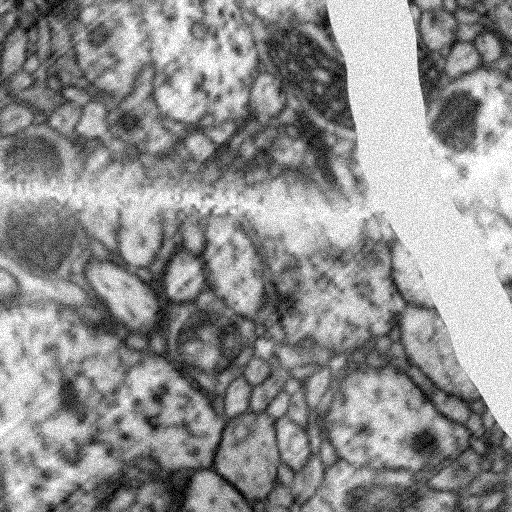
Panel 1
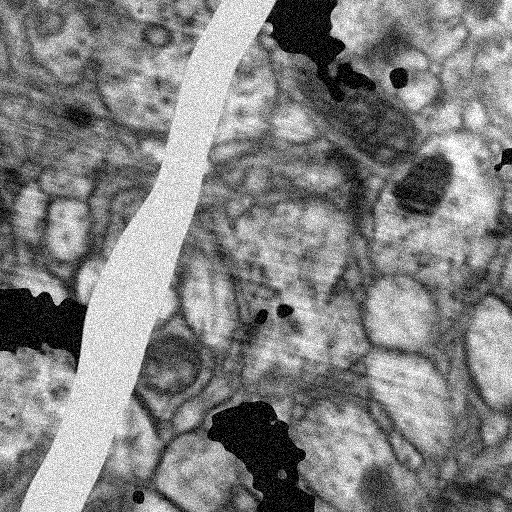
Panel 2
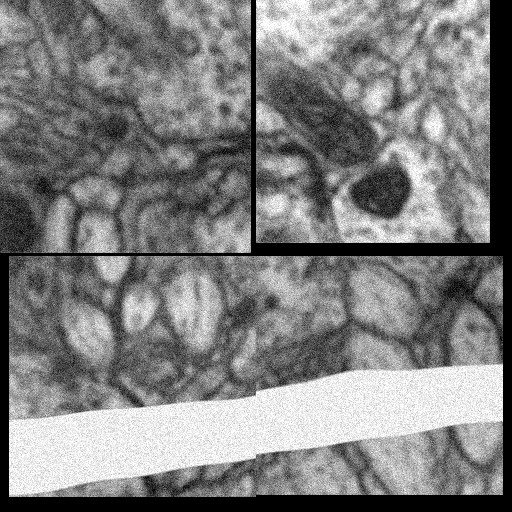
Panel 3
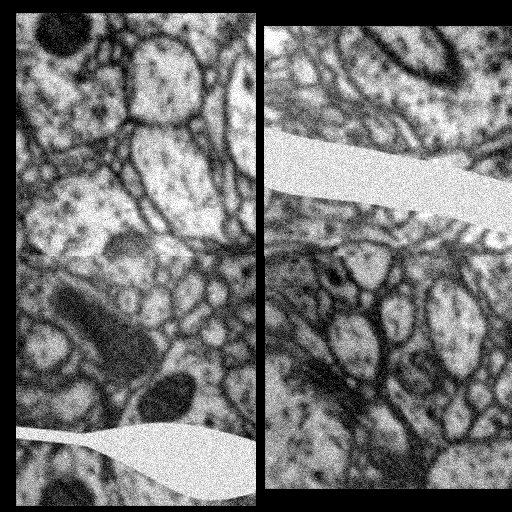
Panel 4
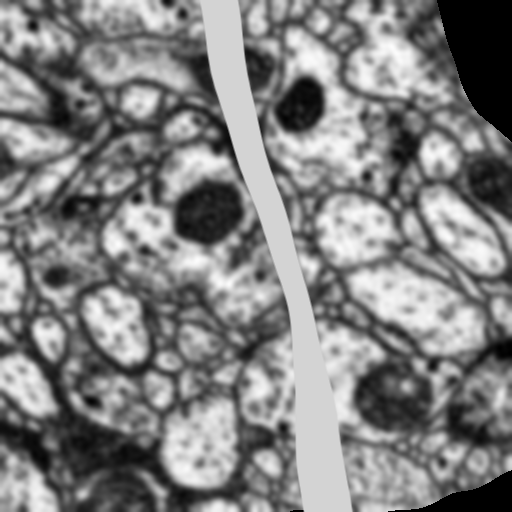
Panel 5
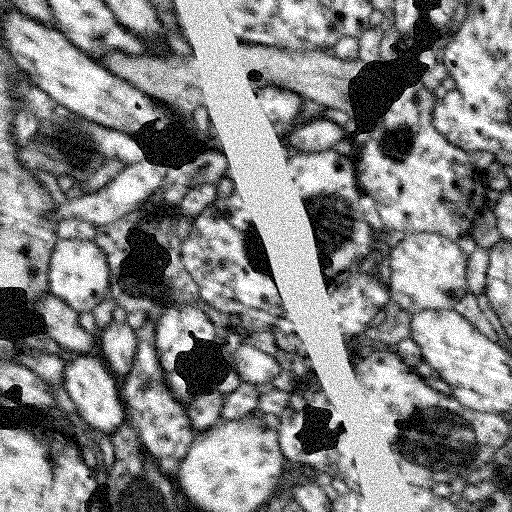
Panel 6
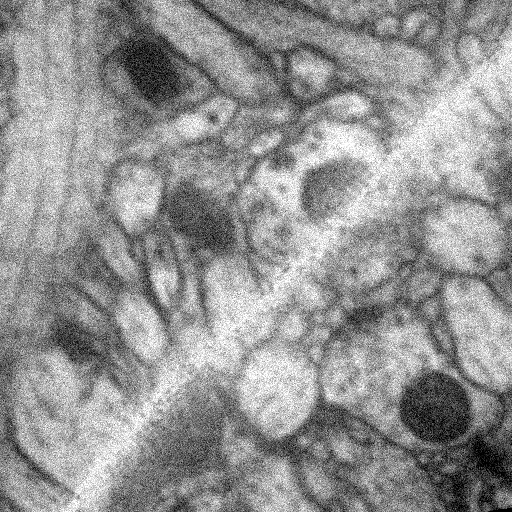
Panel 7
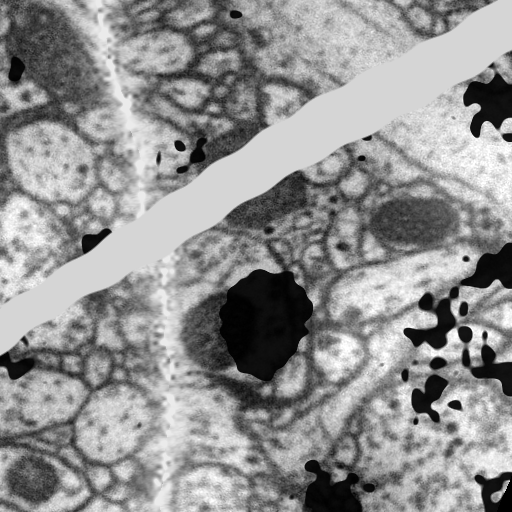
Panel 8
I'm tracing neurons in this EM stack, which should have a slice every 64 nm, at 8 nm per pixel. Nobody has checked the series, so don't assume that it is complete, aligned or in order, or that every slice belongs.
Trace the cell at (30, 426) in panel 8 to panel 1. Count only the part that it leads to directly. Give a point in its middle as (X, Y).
(441, 342)

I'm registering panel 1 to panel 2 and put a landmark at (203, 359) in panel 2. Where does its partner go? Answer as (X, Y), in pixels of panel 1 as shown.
(243, 331)

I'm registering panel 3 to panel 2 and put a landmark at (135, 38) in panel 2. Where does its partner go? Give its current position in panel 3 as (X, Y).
(167, 46)

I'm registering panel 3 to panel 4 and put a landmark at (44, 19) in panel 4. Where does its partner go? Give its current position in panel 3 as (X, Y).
(263, 227)

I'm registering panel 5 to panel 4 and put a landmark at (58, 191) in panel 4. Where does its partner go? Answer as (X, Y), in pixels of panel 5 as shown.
(259, 362)

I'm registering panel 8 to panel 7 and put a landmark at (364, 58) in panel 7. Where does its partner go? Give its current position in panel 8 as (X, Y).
(329, 412)

